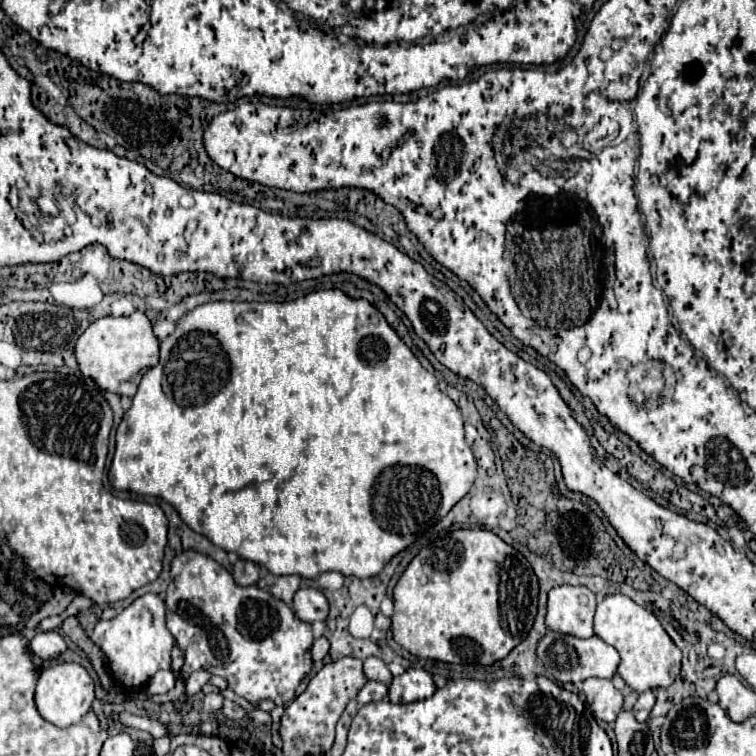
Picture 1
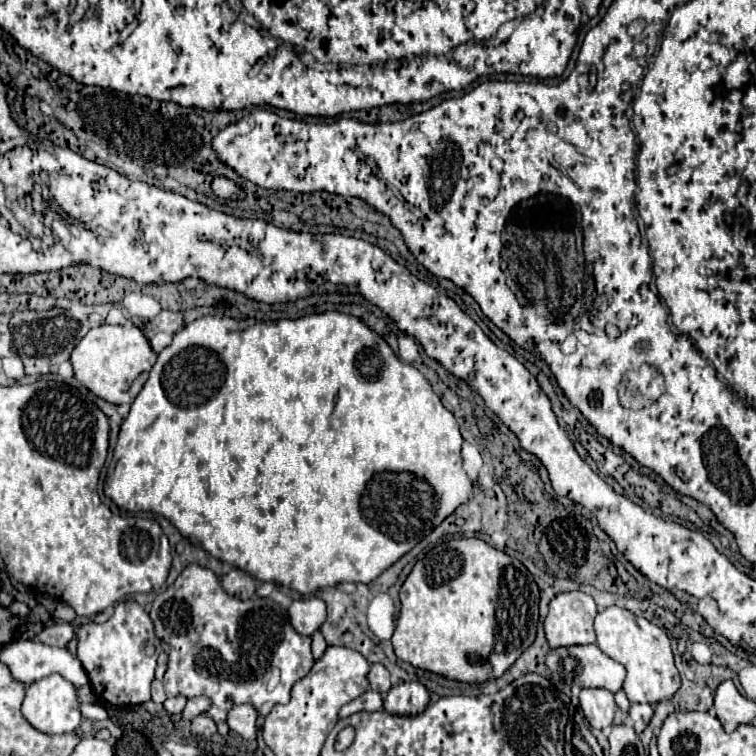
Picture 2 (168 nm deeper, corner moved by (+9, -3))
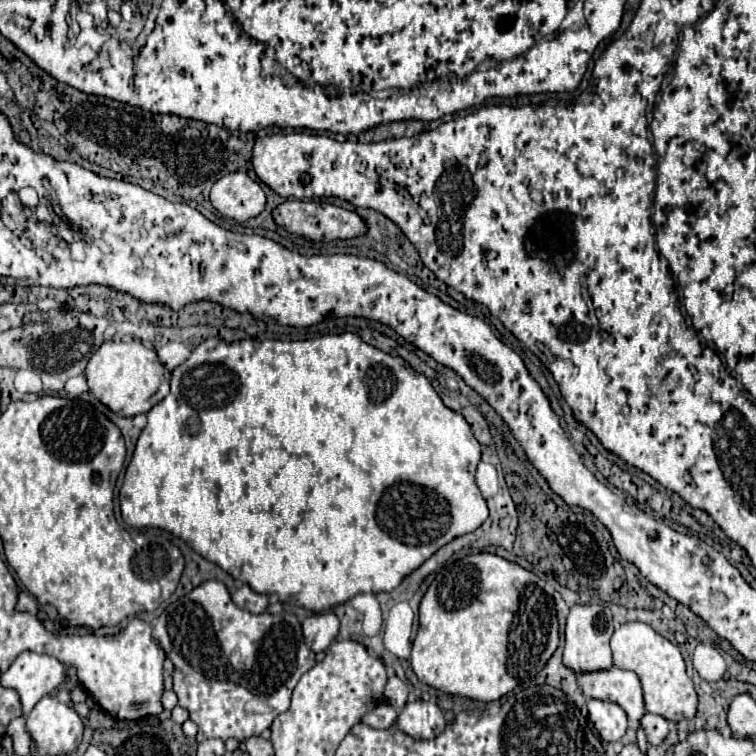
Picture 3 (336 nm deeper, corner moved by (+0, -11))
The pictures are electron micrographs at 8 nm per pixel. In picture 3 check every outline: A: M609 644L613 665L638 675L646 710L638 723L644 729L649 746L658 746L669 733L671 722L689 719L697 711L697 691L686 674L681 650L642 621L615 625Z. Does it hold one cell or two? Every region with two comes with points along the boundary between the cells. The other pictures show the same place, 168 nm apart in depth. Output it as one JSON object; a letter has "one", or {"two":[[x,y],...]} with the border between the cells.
{"A":{"two":[[646,712],[661,714],[670,722]]}}

